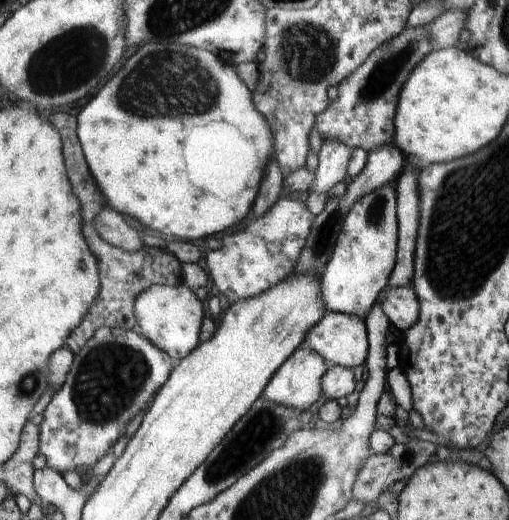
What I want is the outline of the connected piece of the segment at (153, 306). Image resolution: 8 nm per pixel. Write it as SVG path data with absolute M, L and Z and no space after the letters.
M151 285L135 297L136 330L171 359L184 359L200 345L200 328L204 319L202 299L188 285Z

